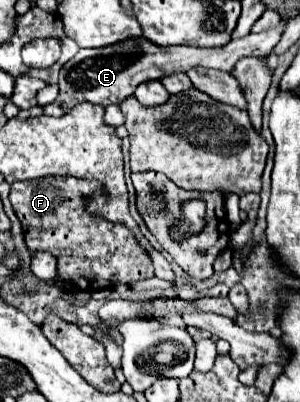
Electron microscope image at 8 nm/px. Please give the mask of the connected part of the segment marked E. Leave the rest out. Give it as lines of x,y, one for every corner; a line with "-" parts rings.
281,27
263,31
263,33
249,33
245,39
233,39
223,47
213,47
213,49
197,49
189,45
173,45
173,47
159,47
145,39
143,35
139,37
129,37
119,43
113,43
109,47
97,47
97,49
79,49
79,53
69,59
61,71
59,71
59,95
53,103
41,107
43,115
53,115
61,117
67,111
71,111
77,103
89,101
101,107
107,105
117,105
121,99
133,95
135,87
143,81
149,79
161,79
161,75
169,75
173,71
189,71
191,67
207,67
207,69
221,69
221,71
231,71
235,63
243,57
255,55
263,57
267,55
279,41
283,31

